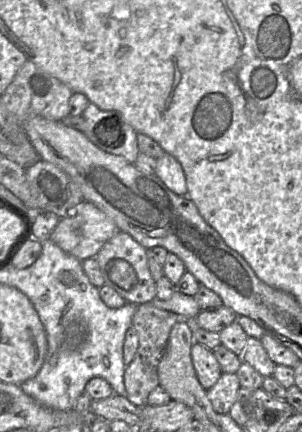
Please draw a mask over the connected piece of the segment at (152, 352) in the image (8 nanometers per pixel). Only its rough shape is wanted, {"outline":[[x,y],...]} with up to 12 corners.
{"outline":[[153,303],[137,306],[132,326],[139,337],[126,366],[126,398],[145,406],[159,385],[158,365],[174,312]]}

